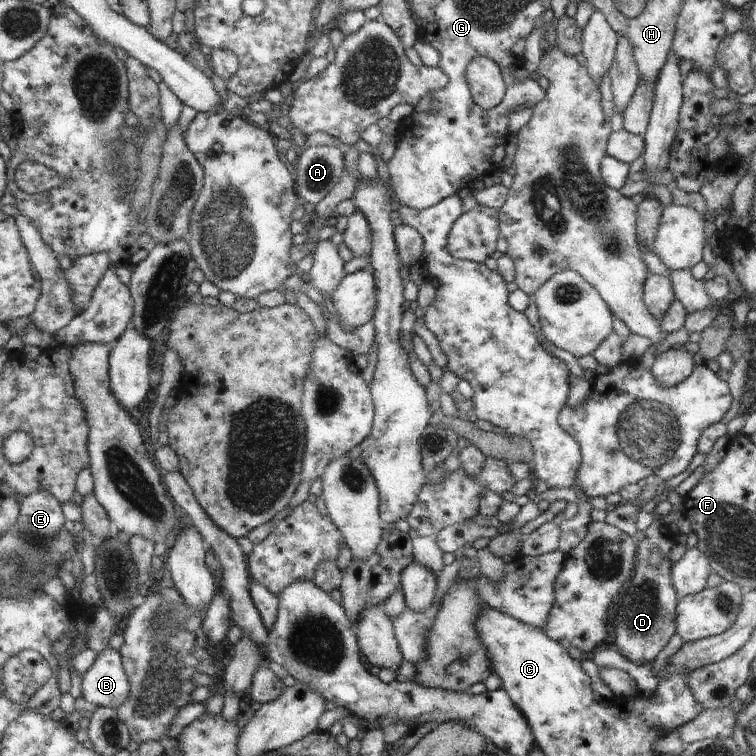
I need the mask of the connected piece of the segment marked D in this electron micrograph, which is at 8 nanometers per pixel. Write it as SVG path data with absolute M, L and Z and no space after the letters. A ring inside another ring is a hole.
M653 514L652 523L644 530L645 537L637 542L638 559L635 560L635 576L631 576L627 588L624 588L623 594L615 600L613 616L611 616L611 630L613 630L612 648L634 664L651 663L659 650L663 649L675 632L677 598L675 598L676 592L671 586L671 578L669 578L670 565L672 564L669 562L669 554L671 548L676 545L676 535L668 529L668 525L660 524L656 519L659 519L659 517ZM652 549L658 550L662 557L661 563L656 567L651 567L648 564L648 557Z

